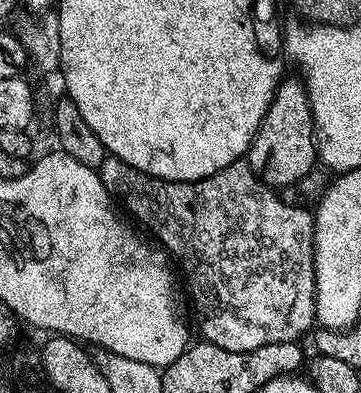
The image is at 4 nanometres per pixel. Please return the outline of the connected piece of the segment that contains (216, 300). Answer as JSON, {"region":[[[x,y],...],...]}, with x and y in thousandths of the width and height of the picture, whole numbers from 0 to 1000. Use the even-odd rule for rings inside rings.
{"region":[[[310,397],[291,399],[274,440],[291,486],[316,506],[357,504],[368,494],[371,550],[438,606],[432,613],[452,628],[454,644],[485,669],[510,735],[512,728],[524,735],[524,758],[546,796],[546,830],[557,837],[554,858],[565,868],[629,896],[681,901],[740,875],[823,870],[870,837],[878,756],[867,679],[867,547],[853,532],[842,534],[842,522],[809,524],[787,514],[765,481],[737,473],[704,443],[687,410],[643,412],[629,427],[537,463],[465,463],[424,453]]]}

